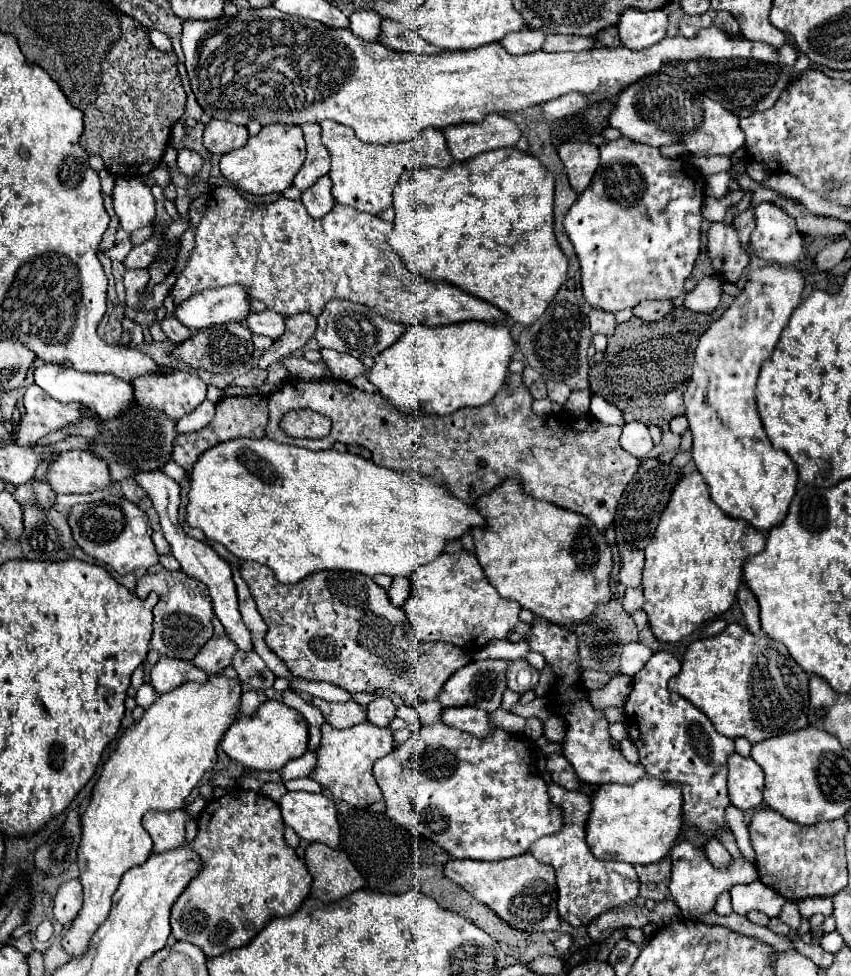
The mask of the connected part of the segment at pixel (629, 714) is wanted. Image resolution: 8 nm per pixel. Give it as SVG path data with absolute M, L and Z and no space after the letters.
M656 652L634 676L634 688L624 704L628 738L636 744L640 764L650 778L682 784L682 838L704 850L710 838L718 840L718 830L728 826L726 808L730 806L726 760L734 752L734 740L716 732L704 712L686 698L670 692L668 680L680 672L678 660L670 652Z

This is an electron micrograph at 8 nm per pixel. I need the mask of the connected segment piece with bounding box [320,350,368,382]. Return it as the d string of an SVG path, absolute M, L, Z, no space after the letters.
M320 350L320 354L322 354L322 362L332 370L334 378L350 382L358 374L362 374L362 376L368 374L368 370L362 366L362 362L350 354L342 354L336 350Z

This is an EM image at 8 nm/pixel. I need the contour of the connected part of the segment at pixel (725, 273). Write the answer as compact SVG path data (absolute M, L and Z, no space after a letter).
M713 222L708 230L708 256L712 268L726 282L738 282L742 272L750 266L750 252L740 244L738 232L732 224Z

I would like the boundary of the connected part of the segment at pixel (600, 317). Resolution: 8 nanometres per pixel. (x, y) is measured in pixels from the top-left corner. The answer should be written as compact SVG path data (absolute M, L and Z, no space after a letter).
M592 308L592 312L590 312L590 330L592 330L592 334L610 336L614 332L614 328L616 328L614 314L604 312L600 308Z

